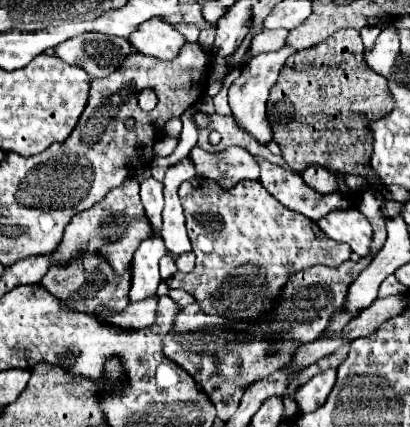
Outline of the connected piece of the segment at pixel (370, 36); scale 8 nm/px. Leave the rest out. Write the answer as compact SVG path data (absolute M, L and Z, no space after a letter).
M366 26L364 30L360 30L360 36L362 36L362 42L364 42L366 50L372 50L372 46L376 42L376 34L378 34L376 26Z

